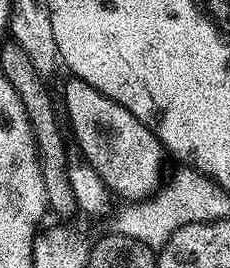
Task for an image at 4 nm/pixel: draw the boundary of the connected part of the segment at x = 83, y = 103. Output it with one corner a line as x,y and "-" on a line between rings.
74,78
68,81
63,88
63,100
67,103
67,120
83,151
82,159
93,165
108,189
117,196
124,196
124,201
140,201
154,195
161,184
159,167
165,157
165,149
154,131
125,110
123,104
113,102
113,98
89,86
89,82

